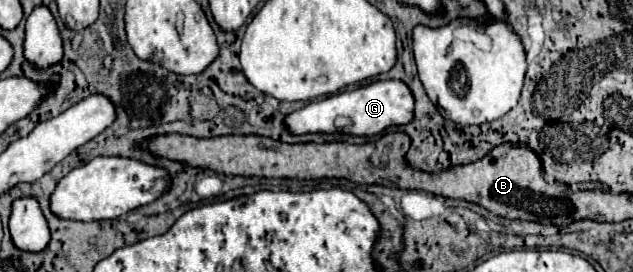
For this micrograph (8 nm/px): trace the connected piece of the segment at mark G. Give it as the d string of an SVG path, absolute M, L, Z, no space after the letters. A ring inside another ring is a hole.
M376 81L352 91L344 91L322 101L312 101L302 109L292 111L284 117L284 125L292 135L306 135L306 133L350 133L356 137L378 135L388 127L404 125L412 119L414 99L408 87L400 81Z

